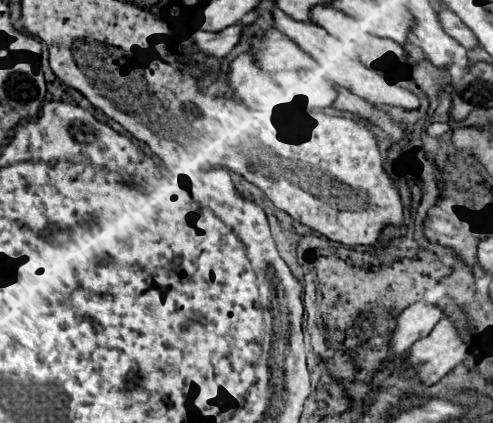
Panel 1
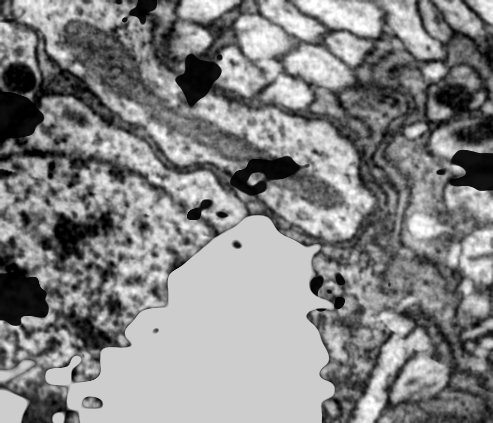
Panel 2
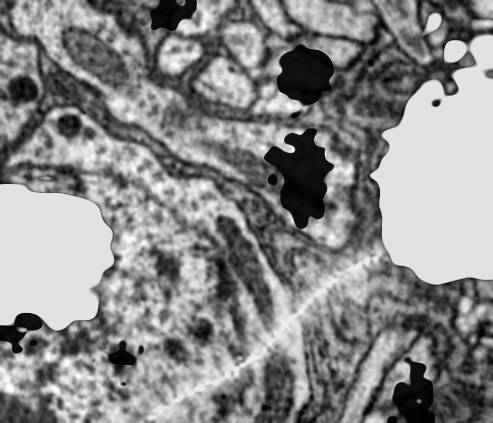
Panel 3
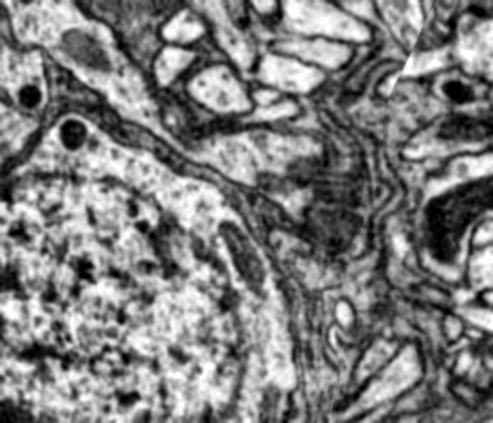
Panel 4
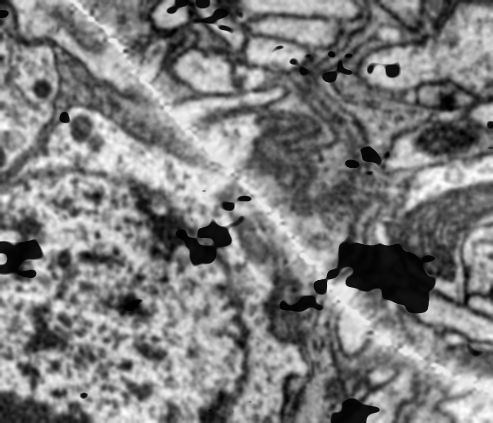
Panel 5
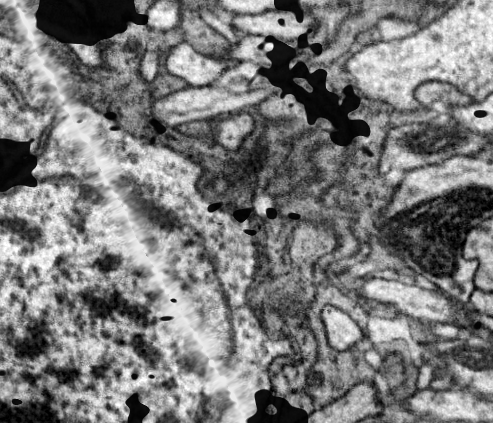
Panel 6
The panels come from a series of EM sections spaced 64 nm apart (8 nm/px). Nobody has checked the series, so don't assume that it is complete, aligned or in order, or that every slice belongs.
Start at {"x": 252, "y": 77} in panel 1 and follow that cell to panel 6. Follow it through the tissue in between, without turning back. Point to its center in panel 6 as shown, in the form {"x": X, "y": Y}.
{"x": 183, "y": 61}

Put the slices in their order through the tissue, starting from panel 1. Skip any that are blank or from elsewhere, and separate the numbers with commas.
1, 2, 3, 4, 5, 6

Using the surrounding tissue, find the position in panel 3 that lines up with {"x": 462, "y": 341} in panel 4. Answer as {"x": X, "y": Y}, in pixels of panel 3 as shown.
{"x": 466, "y": 347}

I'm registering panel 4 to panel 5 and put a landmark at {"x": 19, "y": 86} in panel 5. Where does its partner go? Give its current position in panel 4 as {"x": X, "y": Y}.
{"x": 10, "y": 93}

